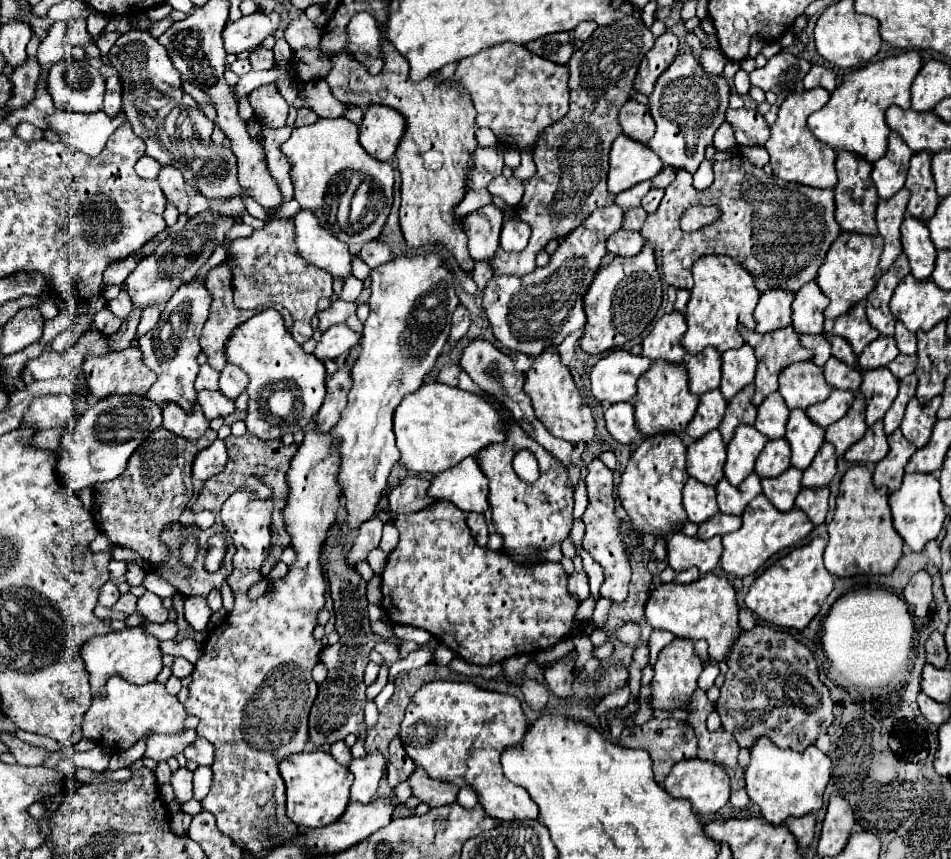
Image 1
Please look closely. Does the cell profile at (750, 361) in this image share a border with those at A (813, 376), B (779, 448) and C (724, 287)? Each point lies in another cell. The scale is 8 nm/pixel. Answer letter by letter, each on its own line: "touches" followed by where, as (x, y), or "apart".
A: apart
B: apart
C: touches (733, 348)

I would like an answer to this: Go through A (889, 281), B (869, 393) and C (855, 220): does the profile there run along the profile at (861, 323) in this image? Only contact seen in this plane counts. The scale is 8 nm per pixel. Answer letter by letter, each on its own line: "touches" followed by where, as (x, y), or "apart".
A: touches (868, 321)
B: apart
C: apart

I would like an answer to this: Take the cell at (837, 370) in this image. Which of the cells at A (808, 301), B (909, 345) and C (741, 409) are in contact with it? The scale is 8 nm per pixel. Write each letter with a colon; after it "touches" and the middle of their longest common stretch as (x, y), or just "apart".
A: apart
B: apart
C: apart

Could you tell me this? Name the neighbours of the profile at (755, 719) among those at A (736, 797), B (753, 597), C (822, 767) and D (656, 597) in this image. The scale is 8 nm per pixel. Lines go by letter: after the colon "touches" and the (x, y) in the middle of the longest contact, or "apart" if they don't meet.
A: apart
B: touches (772, 625)
C: touches (779, 746)
D: touches (732, 645)

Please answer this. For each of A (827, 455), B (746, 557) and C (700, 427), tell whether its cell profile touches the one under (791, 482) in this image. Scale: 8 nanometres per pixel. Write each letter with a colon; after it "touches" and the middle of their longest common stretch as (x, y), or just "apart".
A: touches (801, 478)
B: touches (774, 505)
C: apart

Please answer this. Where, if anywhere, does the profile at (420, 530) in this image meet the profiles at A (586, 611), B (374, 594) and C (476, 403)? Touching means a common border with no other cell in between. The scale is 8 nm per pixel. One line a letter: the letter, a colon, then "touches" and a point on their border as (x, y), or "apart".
A: touches (574, 614)
B: touches (381, 590)
C: apart

